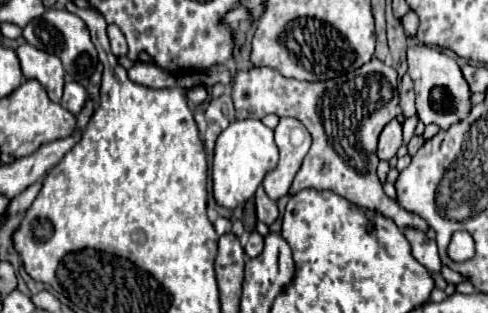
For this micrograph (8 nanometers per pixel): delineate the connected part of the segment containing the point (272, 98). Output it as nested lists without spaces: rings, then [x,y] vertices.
[[[372,58],[356,72],[326,82],[300,82],[284,78],[272,68],[252,68],[236,74],[232,98],[238,120],[264,118],[266,114],[276,114],[280,118],[290,116],[298,118],[312,134],[312,148],[290,186],[290,196],[304,188],[332,190],[356,206],[378,210],[386,218],[394,220],[398,228],[416,228],[426,232],[428,224],[420,216],[406,212],[398,202],[390,200],[376,178],[378,136],[382,128],[398,116],[396,86],[396,68]]]

